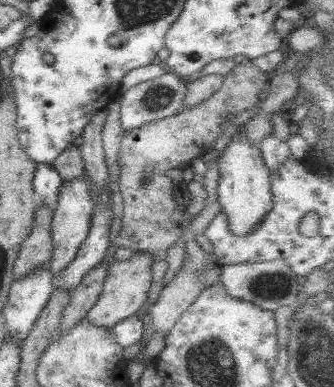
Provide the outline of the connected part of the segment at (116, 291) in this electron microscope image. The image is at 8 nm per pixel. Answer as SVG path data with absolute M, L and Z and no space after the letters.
M147 253L135 254L130 259L125 260L115 259L110 264L101 295L97 303L88 311L86 318L97 327L103 326L111 329L123 318L132 316L142 309L150 292L153 277L151 274L152 263L153 257Z

